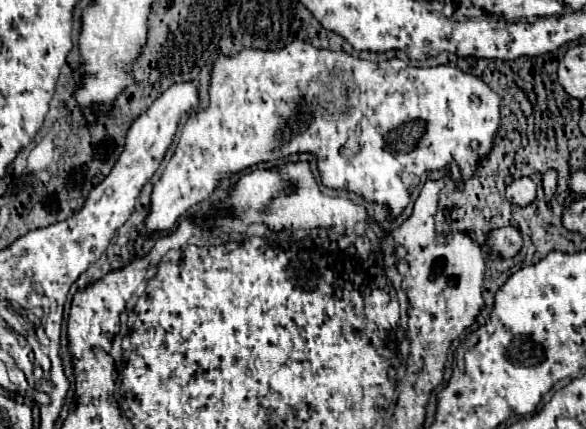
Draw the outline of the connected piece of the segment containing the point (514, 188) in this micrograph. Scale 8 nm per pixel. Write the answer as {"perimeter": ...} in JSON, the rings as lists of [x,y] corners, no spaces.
{"perimeter":[[[528,177],[516,179],[506,187],[506,199],[516,207],[526,207],[536,199],[536,185]]]}

